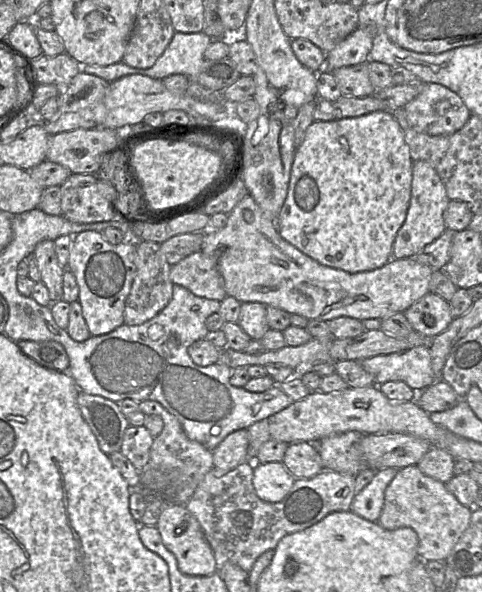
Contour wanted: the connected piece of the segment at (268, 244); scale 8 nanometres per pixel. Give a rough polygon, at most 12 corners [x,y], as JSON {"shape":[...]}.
{"shape":[[250,194],[200,251],[227,296],[308,320],[403,313],[430,292],[412,258],[348,273],[280,236]]}

